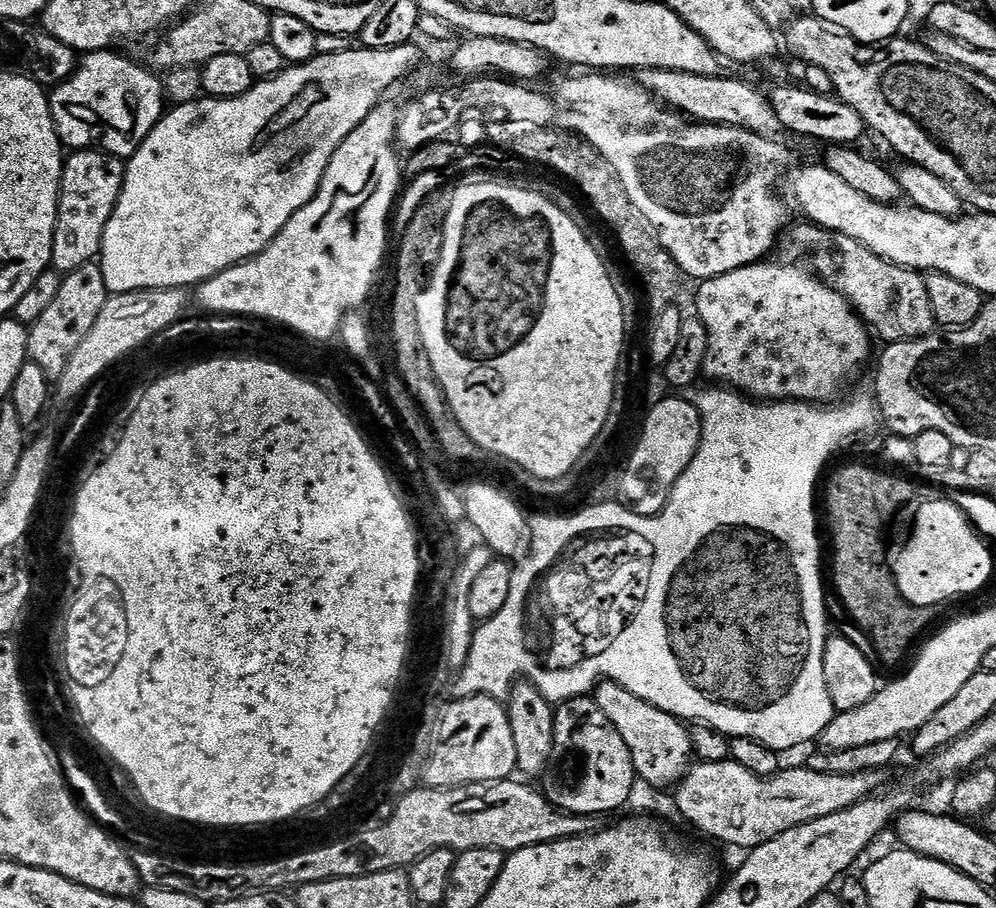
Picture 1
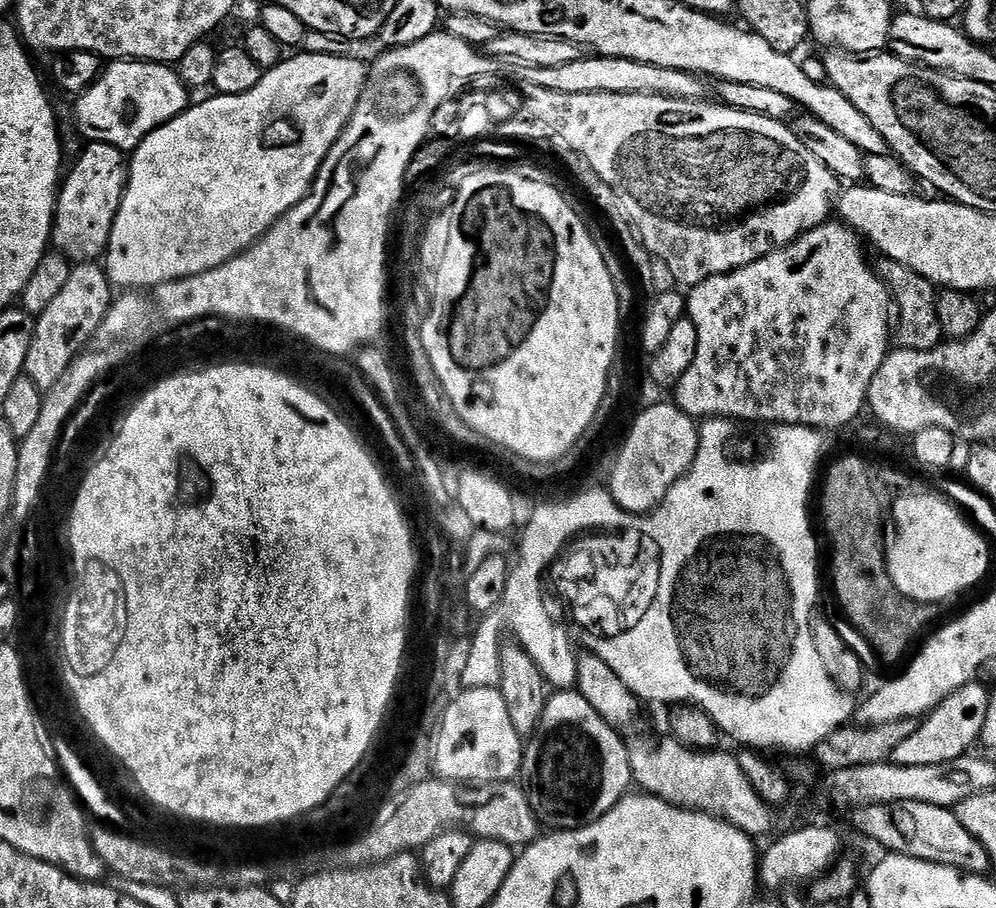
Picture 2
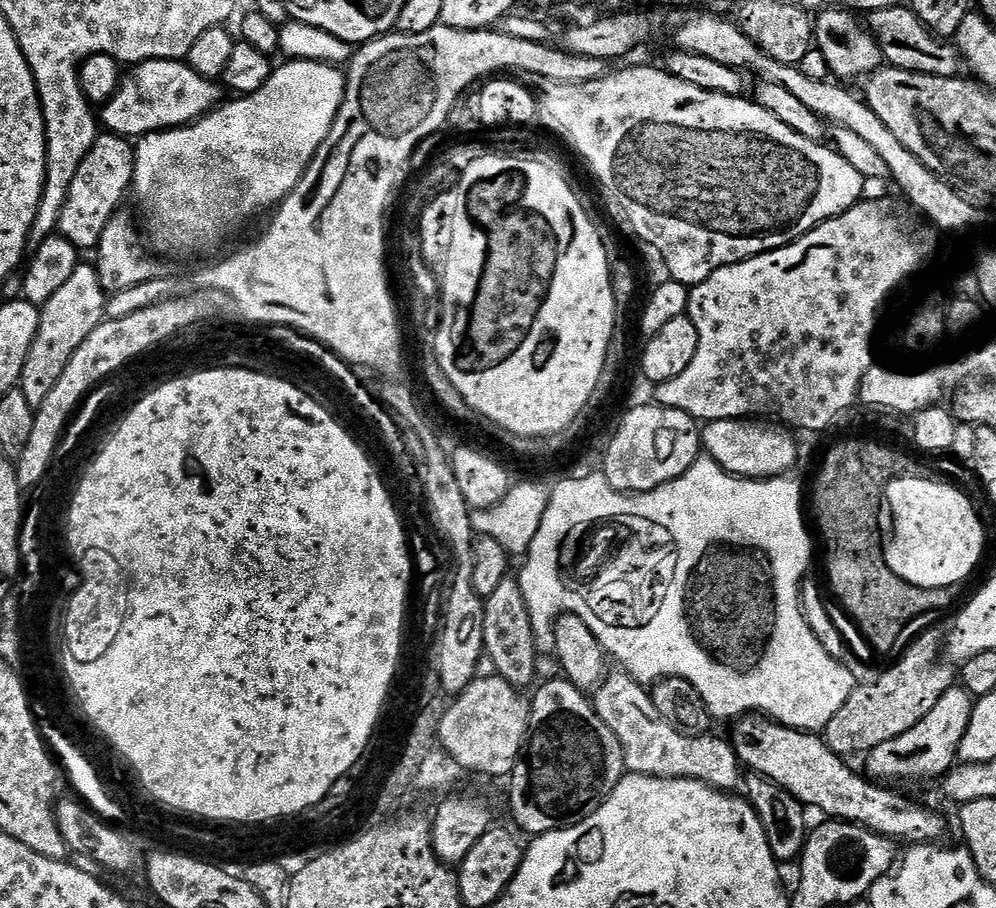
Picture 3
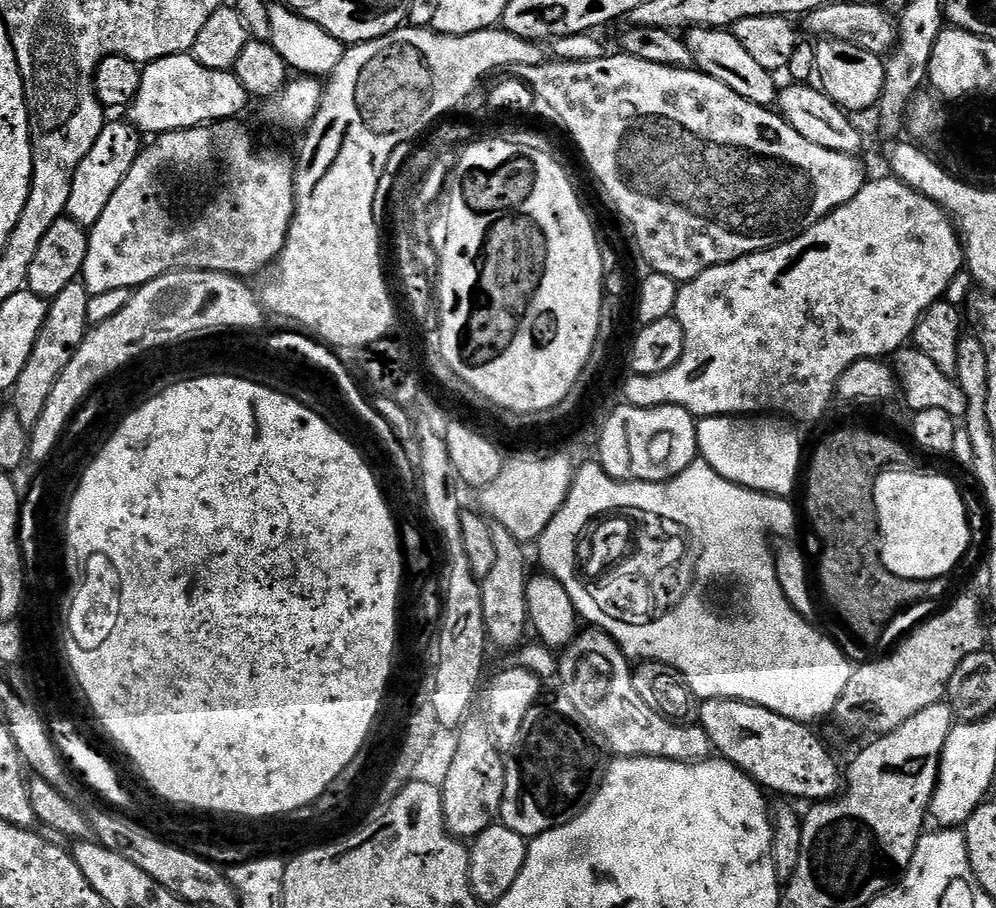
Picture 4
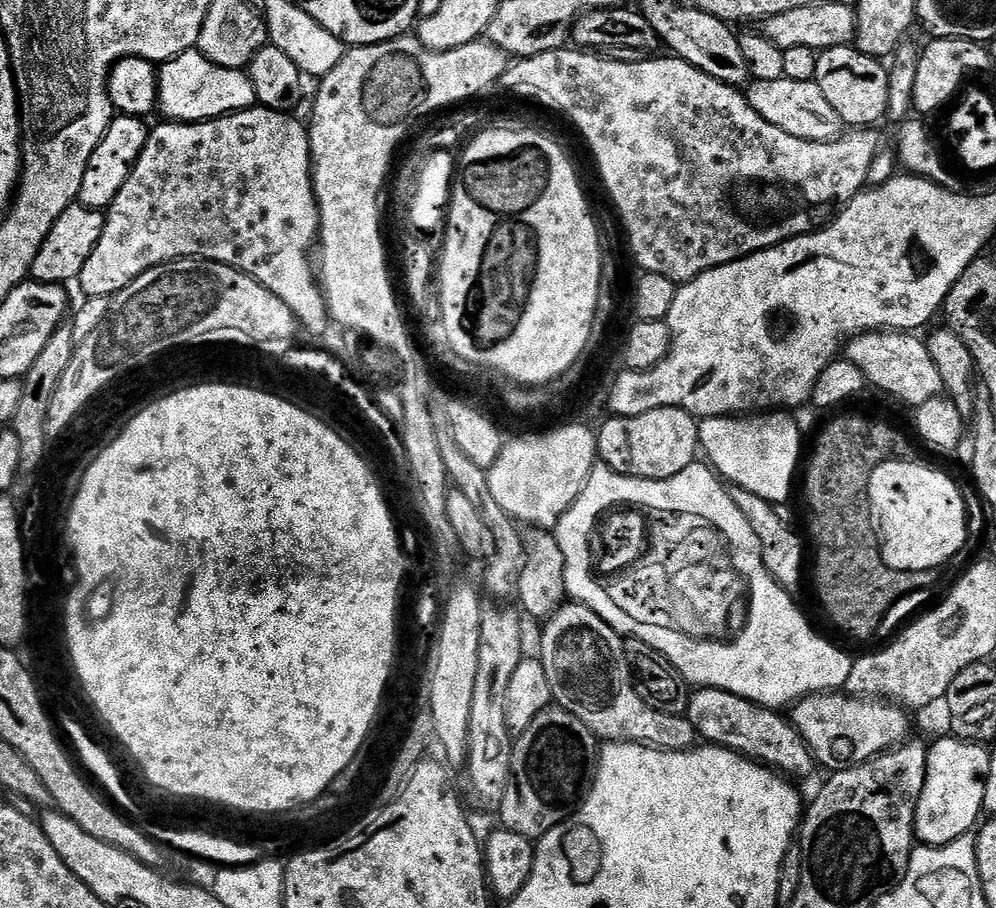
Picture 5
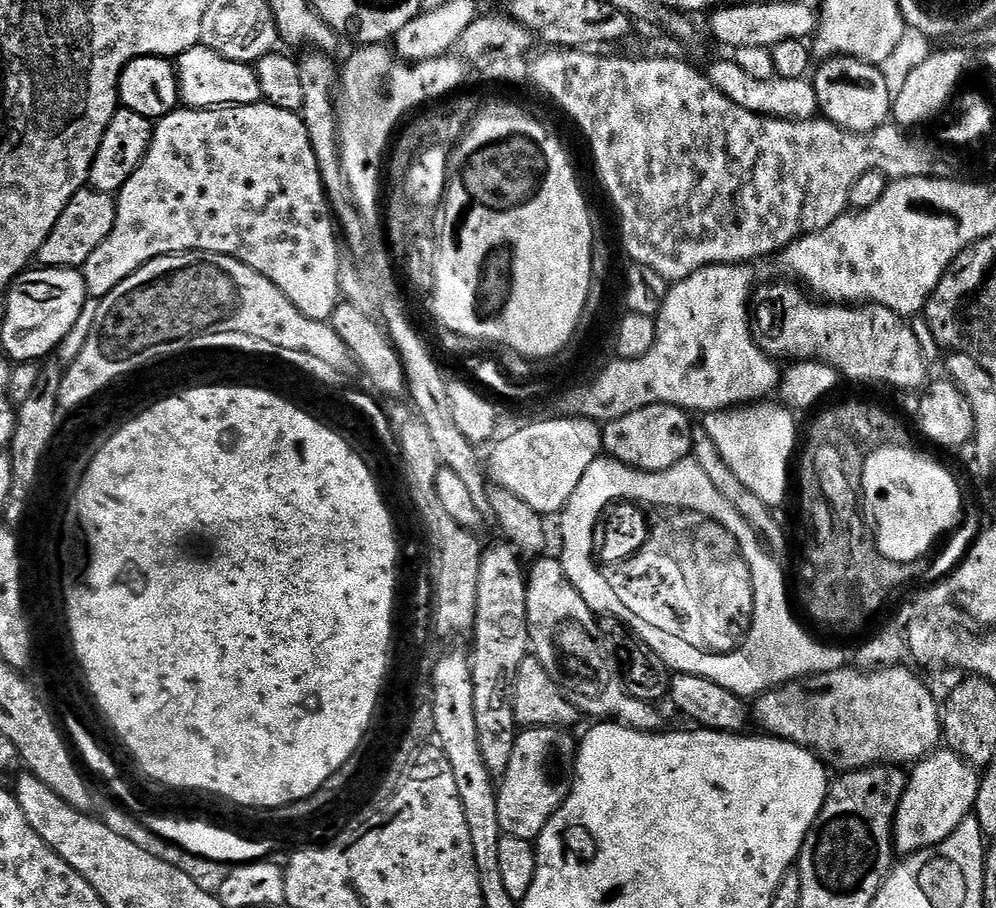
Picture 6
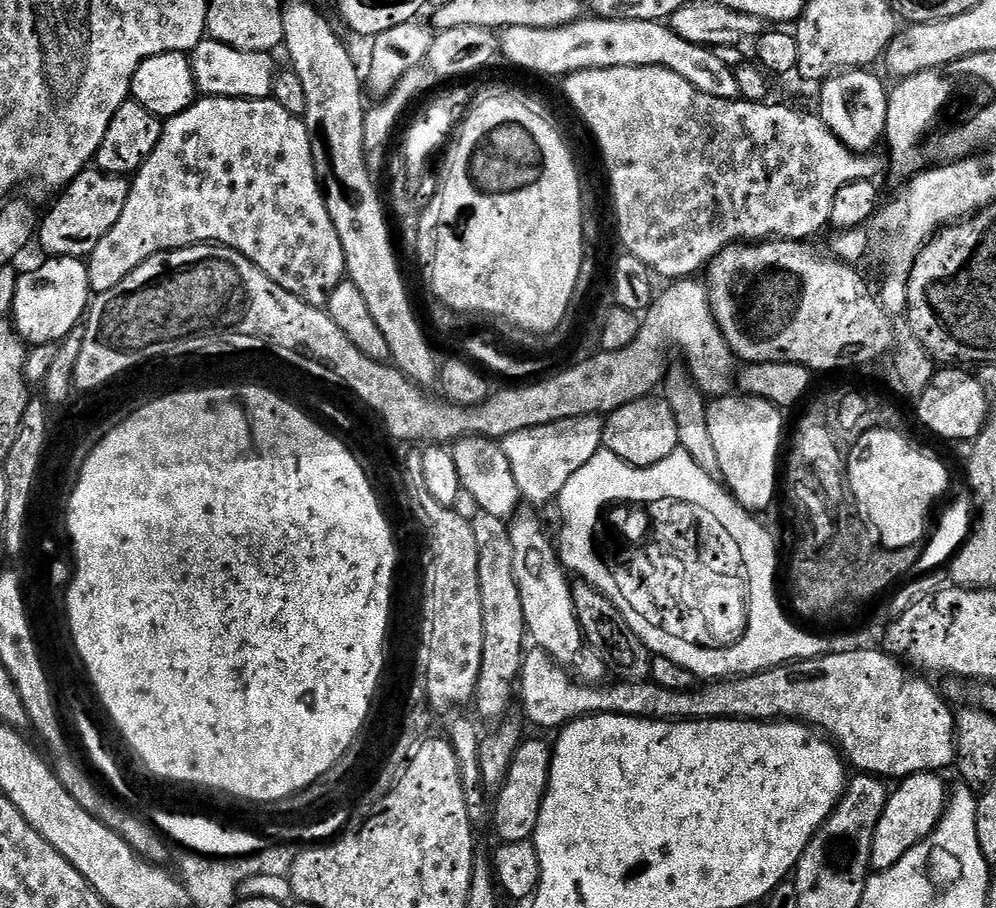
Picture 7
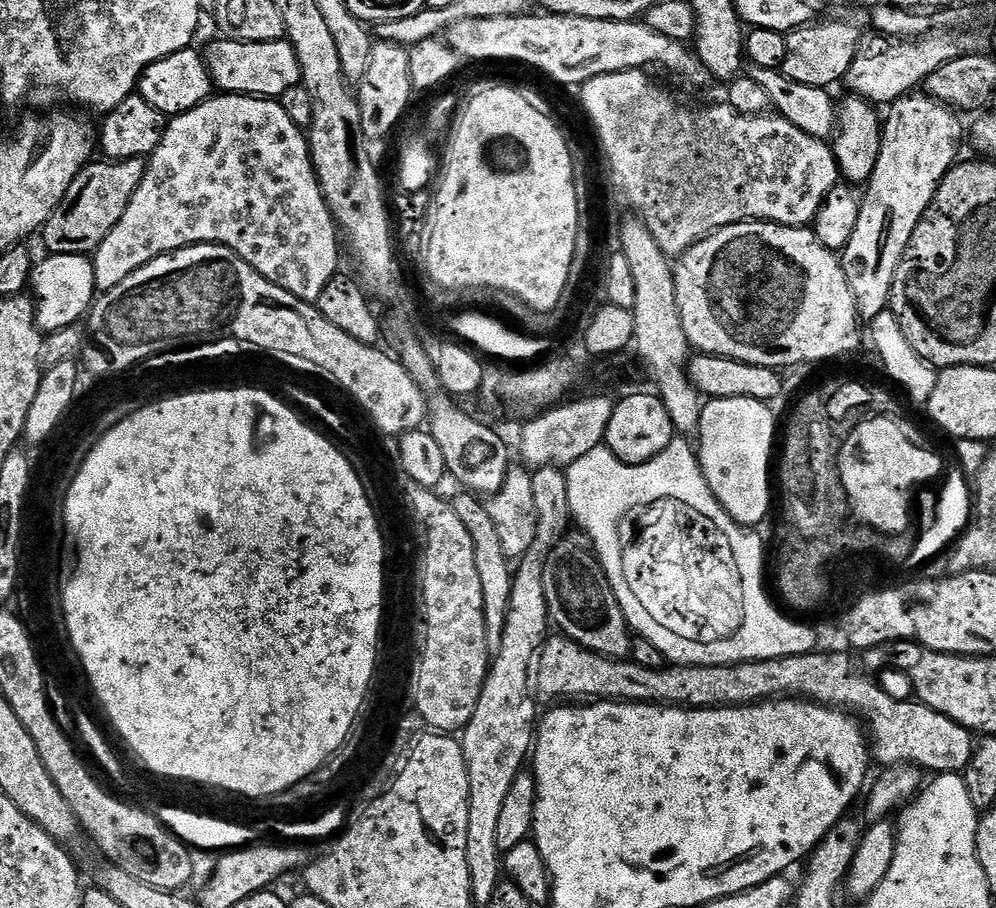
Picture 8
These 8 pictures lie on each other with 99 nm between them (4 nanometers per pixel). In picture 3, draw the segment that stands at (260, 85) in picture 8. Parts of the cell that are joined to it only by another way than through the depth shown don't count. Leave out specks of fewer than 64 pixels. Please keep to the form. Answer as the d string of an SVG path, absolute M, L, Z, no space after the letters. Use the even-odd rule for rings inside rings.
M145 60L129 72L132 73L121 79L120 87L102 108L103 127L105 124L108 127L105 129L117 136L139 138L149 132L191 124L211 112L222 100L221 85L196 73L184 60Z

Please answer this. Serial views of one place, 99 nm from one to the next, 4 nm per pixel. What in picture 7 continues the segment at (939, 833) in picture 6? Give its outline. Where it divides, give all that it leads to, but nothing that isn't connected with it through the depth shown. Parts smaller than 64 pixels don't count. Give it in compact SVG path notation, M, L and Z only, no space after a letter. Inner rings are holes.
M919 772L913 776L905 776L899 781L897 788L888 793L886 810L882 810L882 818L878 818L878 826L874 830L874 846L872 847L872 871L885 872L902 858L914 846L918 846L938 826L948 807L950 795L949 785L944 785L943 775L934 772Z

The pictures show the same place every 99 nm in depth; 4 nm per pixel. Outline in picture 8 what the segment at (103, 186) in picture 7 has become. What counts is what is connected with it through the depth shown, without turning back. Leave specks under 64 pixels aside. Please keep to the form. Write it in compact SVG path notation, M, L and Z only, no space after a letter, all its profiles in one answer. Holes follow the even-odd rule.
M100 158L89 162L70 182L70 190L66 190L66 198L54 210L54 214L44 223L42 237L47 251L53 256L58 254L92 254L98 245L118 226L122 214L126 214L126 206L130 206L130 198L134 198L134 190L144 177L146 167L144 160L109 160Z

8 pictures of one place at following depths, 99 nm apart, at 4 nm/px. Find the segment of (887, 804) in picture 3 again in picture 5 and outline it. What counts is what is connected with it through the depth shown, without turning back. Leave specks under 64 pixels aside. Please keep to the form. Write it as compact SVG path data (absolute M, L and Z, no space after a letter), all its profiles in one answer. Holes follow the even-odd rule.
M697 687L688 697L688 710L686 713L689 722L694 726L697 737L701 741L718 748L729 748L739 756L747 756L765 768L771 768L788 778L808 776L814 769L812 751L806 746L804 739L798 734L791 719L784 720L779 711L766 708L763 704L755 704L752 700L742 698L738 694L730 694L721 688Z

